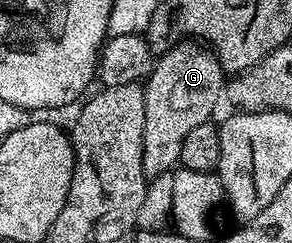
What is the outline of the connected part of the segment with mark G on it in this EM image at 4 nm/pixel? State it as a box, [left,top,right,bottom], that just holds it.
[142,41,224,177]

